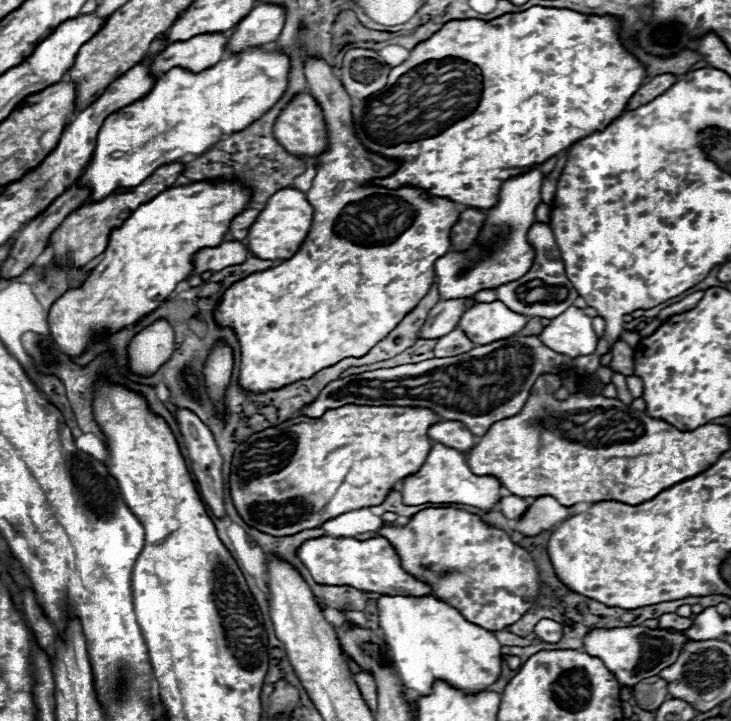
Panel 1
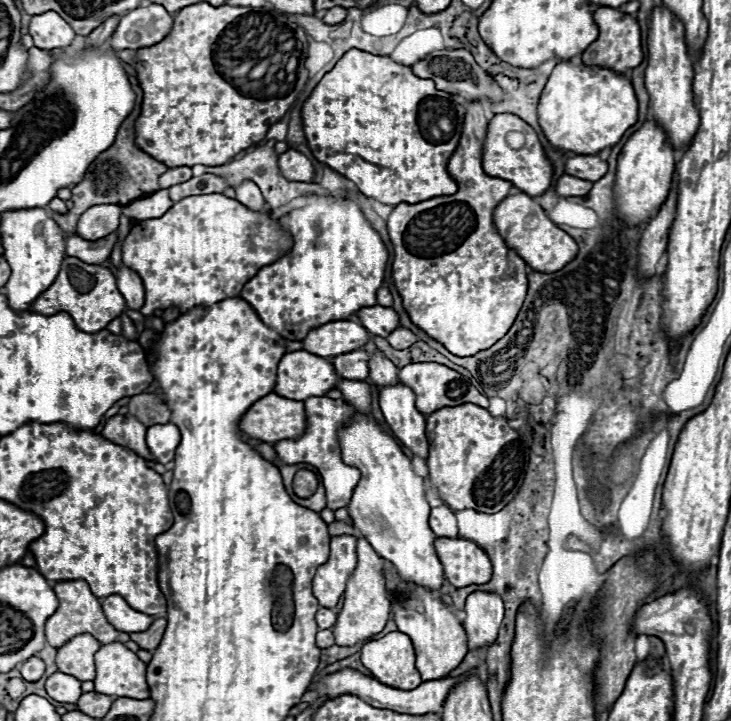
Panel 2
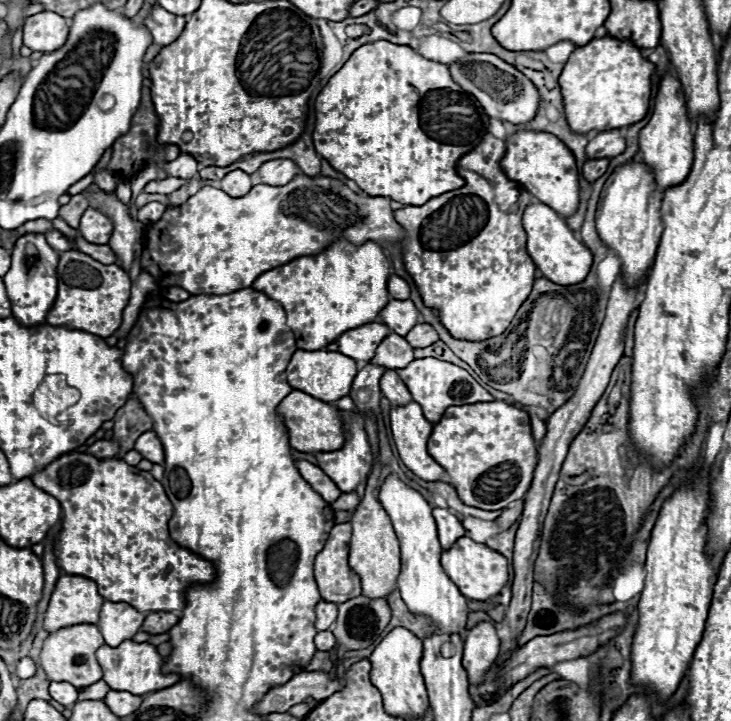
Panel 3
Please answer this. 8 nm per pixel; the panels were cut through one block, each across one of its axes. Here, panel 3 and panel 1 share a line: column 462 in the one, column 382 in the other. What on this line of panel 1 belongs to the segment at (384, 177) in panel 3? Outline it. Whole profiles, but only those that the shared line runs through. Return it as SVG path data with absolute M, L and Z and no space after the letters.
M534 6L524 12L504 14L496 20L452 20L442 26L432 38L418 44L410 58L394 66L388 74L388 84L394 84L408 68L422 64L424 60L442 60L444 56L460 56L454 60L468 60L476 68L476 96L484 96L478 108L464 120L458 120L432 140L418 140L416 144L398 144L396 148L384 148L372 140L366 140L366 148L386 158L402 160L396 174L374 180L384 188L400 188L404 184L424 188L434 196L448 198L456 204L492 208L498 202L498 192L508 174L528 172L534 166L556 156L560 150L572 146L580 138L594 130L606 128L624 110L632 92L646 80L646 68L640 60L622 44L622 22L614 16L580 14L566 8L542 8Z

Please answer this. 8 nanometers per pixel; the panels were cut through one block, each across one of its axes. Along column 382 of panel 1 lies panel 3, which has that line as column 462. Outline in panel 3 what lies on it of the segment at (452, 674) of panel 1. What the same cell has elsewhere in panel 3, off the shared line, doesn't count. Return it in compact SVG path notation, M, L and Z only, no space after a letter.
M396 476L386 478L386 482L380 488L378 500L384 506L384 510L388 512L394 532L400 542L402 572L398 576L398 590L402 594L402 600L406 602L408 610L412 614L430 618L436 634L448 634L448 636L464 634L468 612L470 612L468 600L450 582L450 578L444 574L444 570L440 566L442 546L438 542L436 522L432 518L430 504L416 490L412 490L404 482L400 482Z

